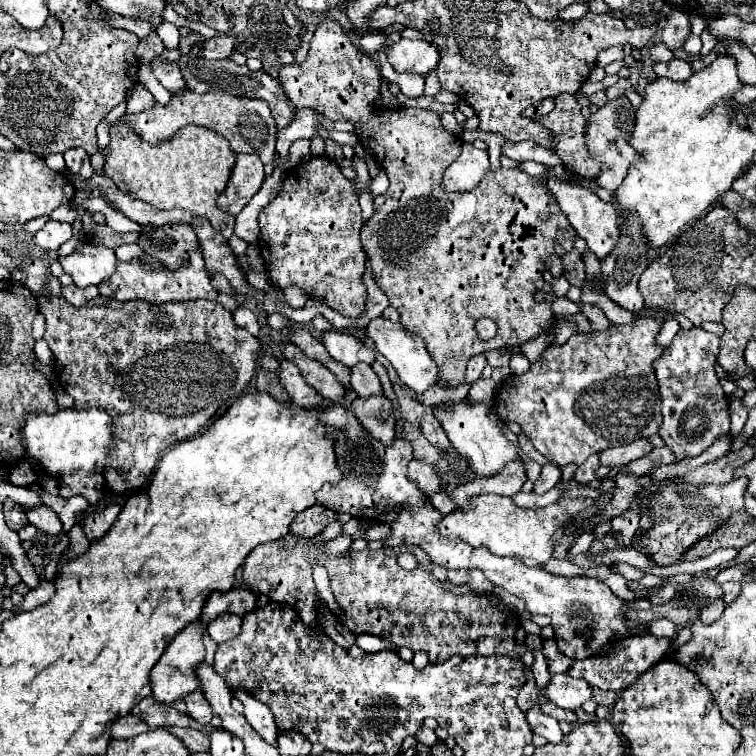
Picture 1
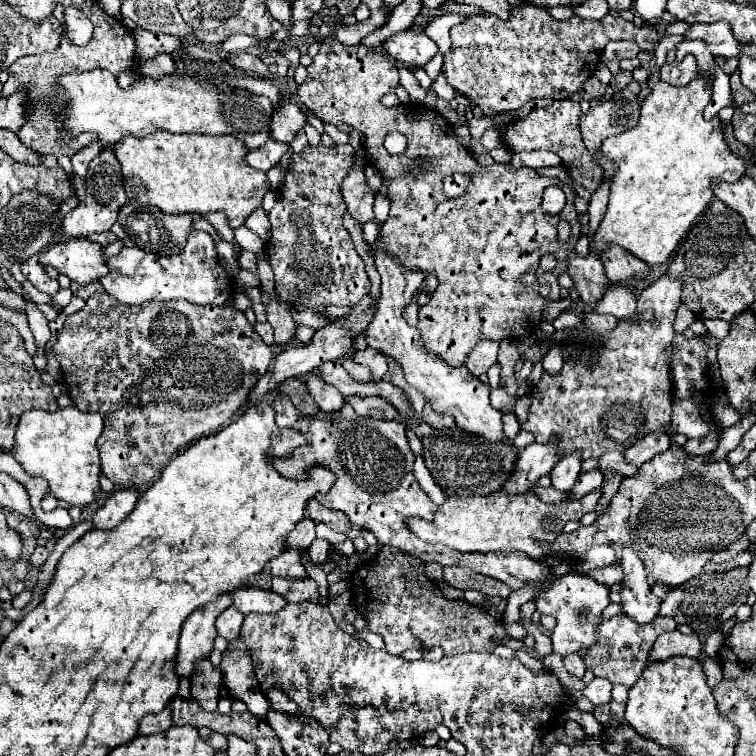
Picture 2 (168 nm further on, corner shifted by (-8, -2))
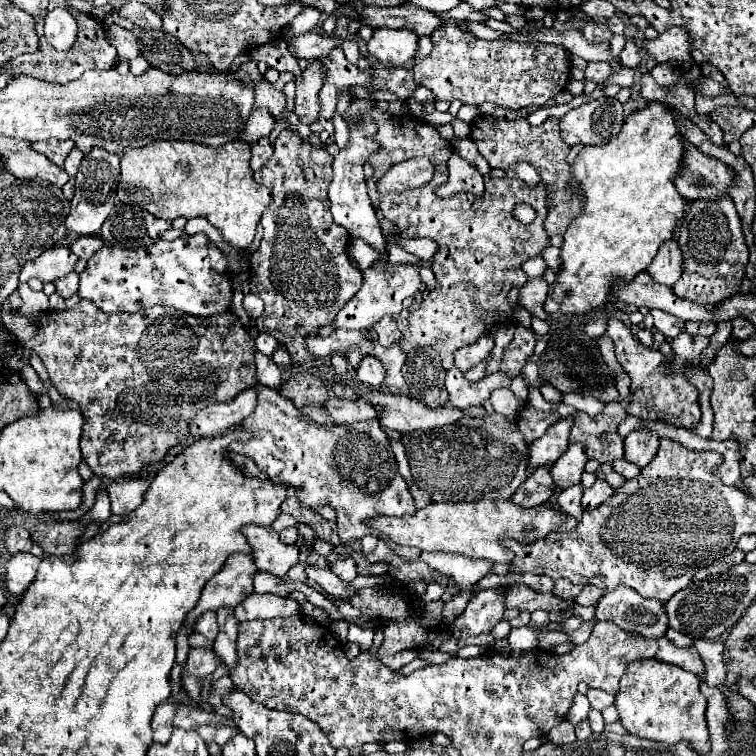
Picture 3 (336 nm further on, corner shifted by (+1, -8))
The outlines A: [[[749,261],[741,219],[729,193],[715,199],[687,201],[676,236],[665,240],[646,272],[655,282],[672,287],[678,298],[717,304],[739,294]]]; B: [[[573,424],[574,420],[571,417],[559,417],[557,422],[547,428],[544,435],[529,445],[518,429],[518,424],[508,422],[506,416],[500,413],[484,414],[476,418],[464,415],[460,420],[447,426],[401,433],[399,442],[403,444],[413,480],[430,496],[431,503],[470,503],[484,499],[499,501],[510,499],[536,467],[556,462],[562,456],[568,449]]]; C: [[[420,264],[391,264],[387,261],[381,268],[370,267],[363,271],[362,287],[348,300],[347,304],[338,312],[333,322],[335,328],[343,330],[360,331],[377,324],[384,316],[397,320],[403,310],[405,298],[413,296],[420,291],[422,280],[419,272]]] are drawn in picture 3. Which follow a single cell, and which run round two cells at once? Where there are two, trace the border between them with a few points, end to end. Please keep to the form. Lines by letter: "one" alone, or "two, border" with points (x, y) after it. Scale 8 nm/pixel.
A: two, border (676, 236), (682, 253), (682, 270), (672, 287)
B: two, border (529, 445), (526, 468), (528, 475)
C: one

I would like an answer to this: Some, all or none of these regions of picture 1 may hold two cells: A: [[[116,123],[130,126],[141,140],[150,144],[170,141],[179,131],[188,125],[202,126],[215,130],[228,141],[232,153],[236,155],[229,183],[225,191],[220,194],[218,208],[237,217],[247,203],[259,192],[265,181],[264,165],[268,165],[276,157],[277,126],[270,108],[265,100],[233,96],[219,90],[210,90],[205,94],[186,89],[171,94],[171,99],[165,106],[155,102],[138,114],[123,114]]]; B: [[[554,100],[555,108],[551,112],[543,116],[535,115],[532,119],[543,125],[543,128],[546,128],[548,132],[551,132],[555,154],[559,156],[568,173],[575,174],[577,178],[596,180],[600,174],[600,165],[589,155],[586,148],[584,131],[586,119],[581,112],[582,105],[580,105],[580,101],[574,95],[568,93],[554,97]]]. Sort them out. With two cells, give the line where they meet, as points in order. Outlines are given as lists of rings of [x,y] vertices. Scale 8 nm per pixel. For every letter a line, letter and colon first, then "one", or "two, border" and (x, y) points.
A: two, border (236, 155), (256, 154), (263, 165)
B: one

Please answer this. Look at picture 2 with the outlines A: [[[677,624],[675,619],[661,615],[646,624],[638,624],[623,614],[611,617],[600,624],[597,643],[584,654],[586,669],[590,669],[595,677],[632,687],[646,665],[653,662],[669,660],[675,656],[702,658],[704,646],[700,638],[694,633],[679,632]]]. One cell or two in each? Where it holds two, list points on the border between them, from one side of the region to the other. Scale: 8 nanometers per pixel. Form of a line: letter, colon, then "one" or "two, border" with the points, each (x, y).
A: two, border (675, 629), (661, 633), (654, 640), (647, 654), (647, 664)

